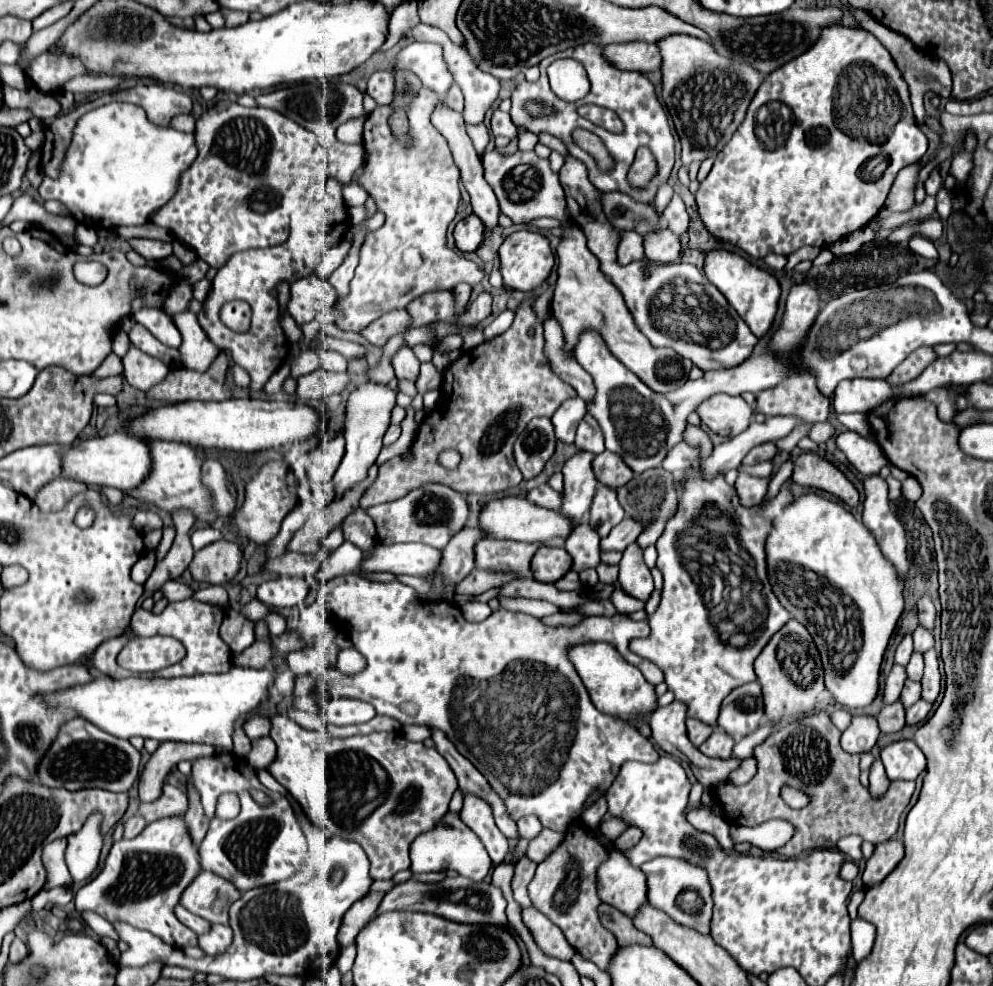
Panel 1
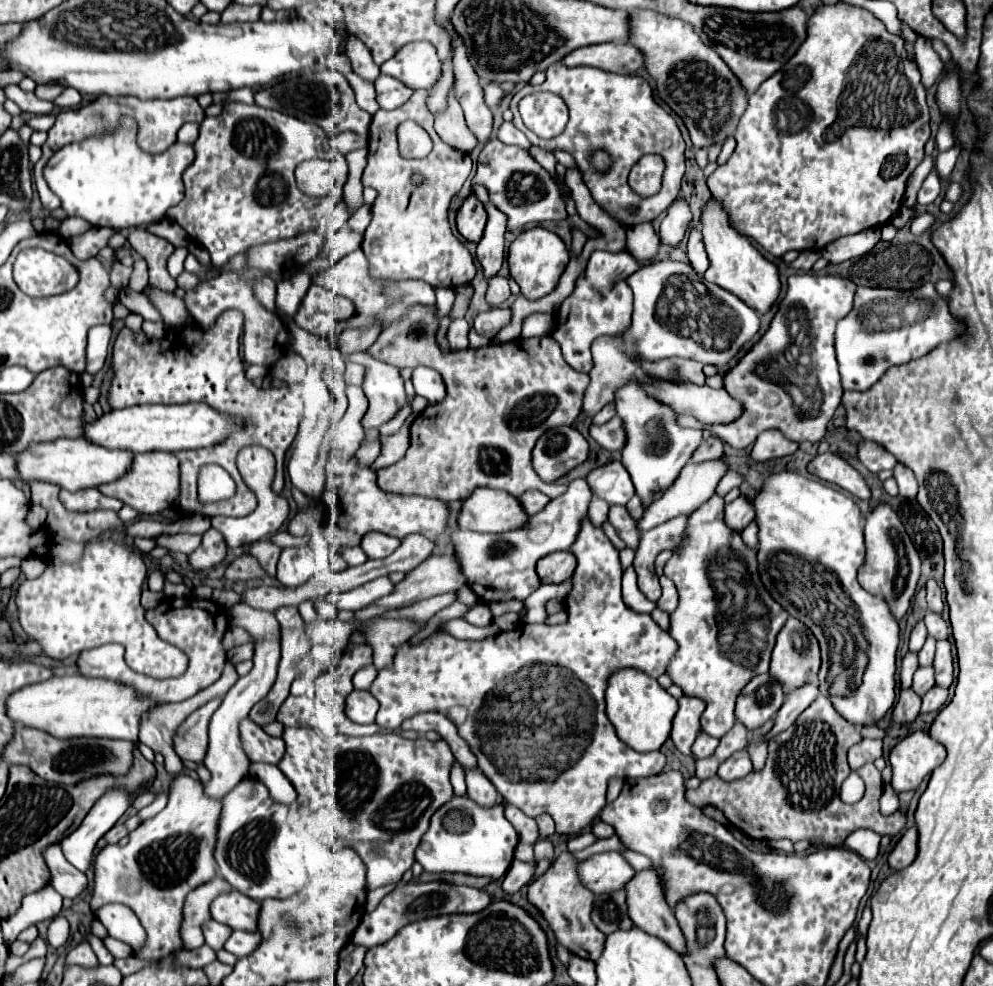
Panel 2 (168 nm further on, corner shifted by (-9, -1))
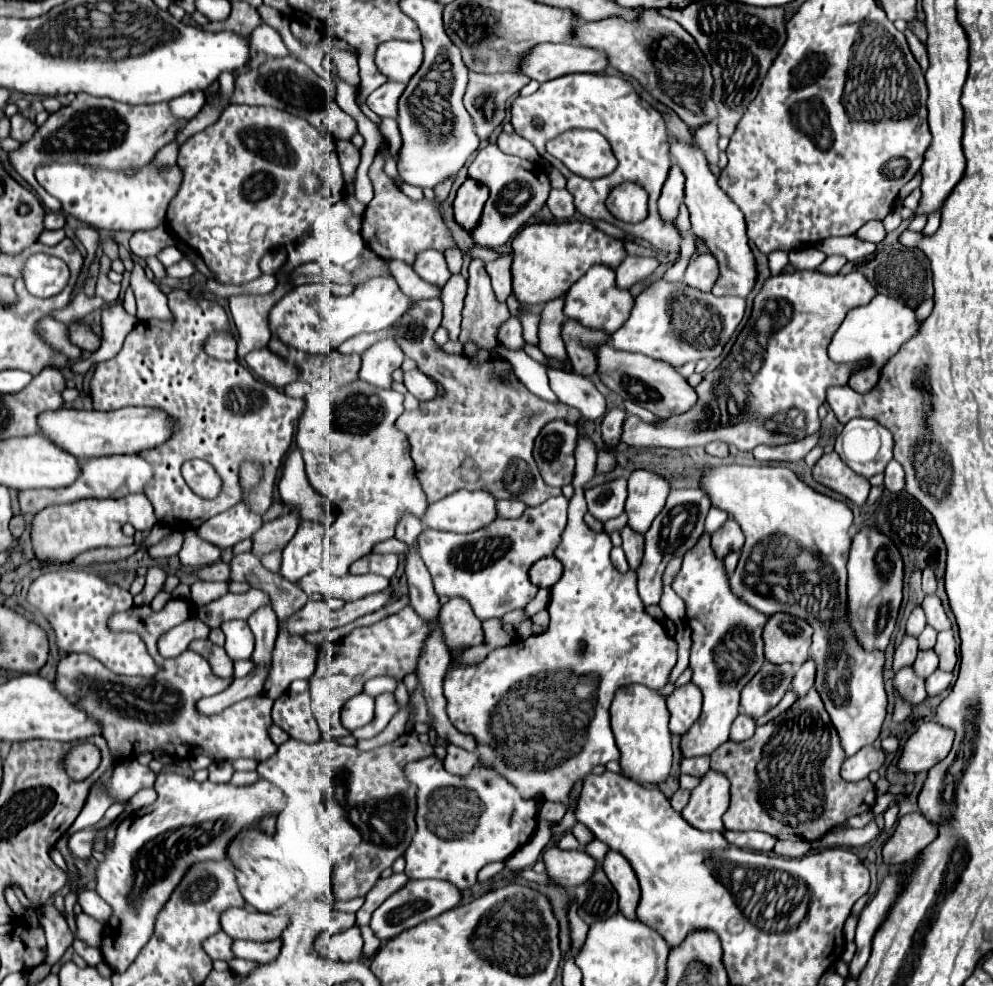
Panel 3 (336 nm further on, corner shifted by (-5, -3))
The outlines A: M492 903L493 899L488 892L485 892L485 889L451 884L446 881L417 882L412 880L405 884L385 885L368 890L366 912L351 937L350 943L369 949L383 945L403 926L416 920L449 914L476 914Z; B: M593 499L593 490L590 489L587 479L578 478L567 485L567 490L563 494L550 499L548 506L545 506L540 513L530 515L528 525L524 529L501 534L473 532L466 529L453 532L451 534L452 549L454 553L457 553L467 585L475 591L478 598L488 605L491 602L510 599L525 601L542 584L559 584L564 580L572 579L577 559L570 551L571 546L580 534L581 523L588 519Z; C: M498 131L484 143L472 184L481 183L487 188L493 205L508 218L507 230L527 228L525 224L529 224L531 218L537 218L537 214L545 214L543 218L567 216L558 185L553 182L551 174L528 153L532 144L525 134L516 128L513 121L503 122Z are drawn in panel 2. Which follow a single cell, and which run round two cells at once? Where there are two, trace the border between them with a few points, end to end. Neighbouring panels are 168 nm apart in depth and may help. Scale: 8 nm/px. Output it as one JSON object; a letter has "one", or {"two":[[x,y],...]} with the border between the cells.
{"A":{"two":[[398,885],[387,893],[371,911],[366,912]]},"B":{"two":[[569,551],[552,551],[536,563],[535,573],[542,583]]},"C":{"two":[[494,134],[505,143],[519,145],[527,150]]}}

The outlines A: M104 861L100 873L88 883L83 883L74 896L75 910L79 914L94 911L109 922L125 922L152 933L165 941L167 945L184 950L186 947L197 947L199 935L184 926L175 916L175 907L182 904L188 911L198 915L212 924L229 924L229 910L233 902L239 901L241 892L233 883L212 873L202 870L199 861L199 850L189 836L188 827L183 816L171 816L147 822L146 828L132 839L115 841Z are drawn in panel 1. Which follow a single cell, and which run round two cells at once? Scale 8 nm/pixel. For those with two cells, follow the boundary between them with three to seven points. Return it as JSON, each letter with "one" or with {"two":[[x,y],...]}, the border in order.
{"A":{"two":[[201,869],[180,894],[180,903]]}}

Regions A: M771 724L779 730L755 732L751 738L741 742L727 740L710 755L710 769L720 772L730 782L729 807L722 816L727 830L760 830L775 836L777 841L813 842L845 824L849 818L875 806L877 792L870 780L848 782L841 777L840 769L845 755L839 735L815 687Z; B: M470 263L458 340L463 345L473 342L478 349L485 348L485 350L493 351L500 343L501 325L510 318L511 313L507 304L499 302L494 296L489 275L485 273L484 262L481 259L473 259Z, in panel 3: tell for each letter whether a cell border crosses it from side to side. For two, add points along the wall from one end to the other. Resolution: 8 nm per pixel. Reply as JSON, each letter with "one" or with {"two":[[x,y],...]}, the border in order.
{"A":"one","B":"one"}

